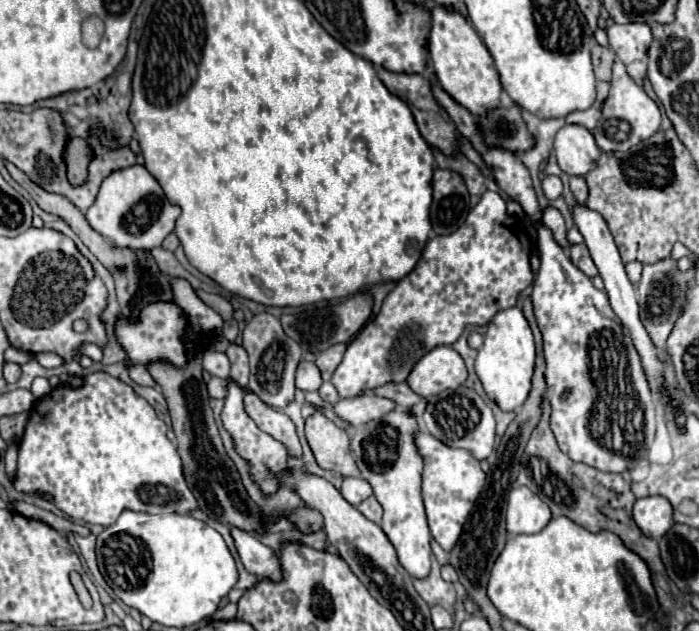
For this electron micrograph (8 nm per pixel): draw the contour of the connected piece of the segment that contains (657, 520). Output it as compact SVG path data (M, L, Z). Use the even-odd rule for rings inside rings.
M663 496L639 498L633 506L633 518L645 536L659 540L673 526L673 506Z

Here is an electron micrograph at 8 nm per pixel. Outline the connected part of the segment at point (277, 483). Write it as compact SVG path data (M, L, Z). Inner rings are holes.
M233 380L227 382L227 396L225 396L225 406L223 406L223 412L221 412L221 420L223 420L223 428L233 438L237 454L249 464L249 476L251 476L251 480L259 486L259 490L263 492L263 496L275 494L283 486L281 476L287 470L287 450L285 450L285 446L281 442L277 442L275 438L271 438L269 434L265 434L247 416L247 412L243 410L243 392L241 392L241 388Z

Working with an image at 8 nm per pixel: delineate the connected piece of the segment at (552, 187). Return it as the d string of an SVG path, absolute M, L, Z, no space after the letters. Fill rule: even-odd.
M545 176L545 180L543 180L543 192L545 192L545 196L549 200L559 198L561 192L563 192L563 184L561 184L559 176Z

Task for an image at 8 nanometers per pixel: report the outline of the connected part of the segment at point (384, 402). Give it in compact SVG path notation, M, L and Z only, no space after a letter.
M363 394L363 396L355 396L355 398L345 398L345 400L339 400L333 406L335 414L343 422L347 422L351 426L363 426L369 420L375 420L375 418L387 414L393 408L395 408L395 404L391 400L375 396L375 394Z

